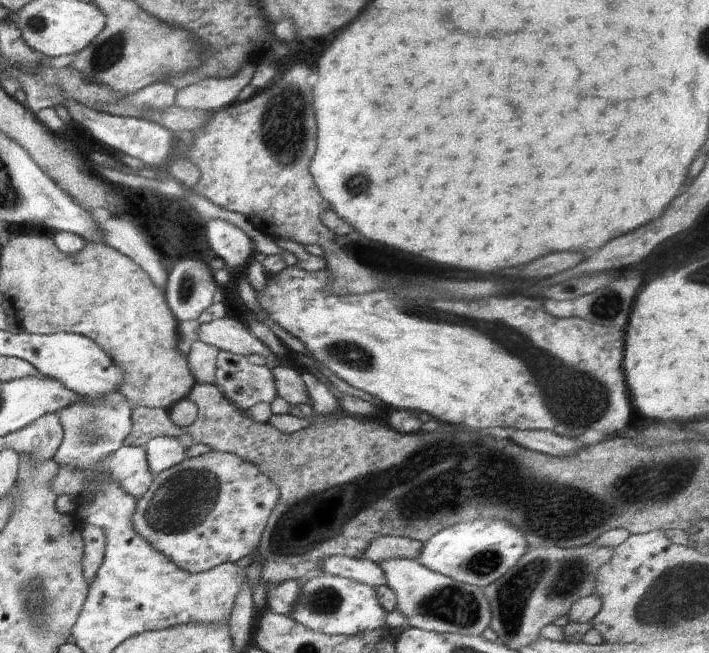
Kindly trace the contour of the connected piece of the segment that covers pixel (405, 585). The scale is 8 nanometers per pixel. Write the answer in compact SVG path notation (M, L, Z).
M390 558L378 562L386 586L396 596L396 610L406 618L406 626L424 631L481 636L489 628L491 609L479 587L461 584L448 576L418 564L416 559Z

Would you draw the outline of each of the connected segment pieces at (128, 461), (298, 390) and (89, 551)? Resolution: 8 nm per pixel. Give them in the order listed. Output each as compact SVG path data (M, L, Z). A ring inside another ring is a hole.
M120 446L98 466L116 480L134 500L140 498L152 485L153 476L148 468L147 455L142 447Z
M280 364L280 366L271 367L271 370L274 374L274 385L278 397L284 399L291 406L309 404L310 398L306 386L301 375L294 368Z
M89 523L84 524L82 539L84 540L83 576L86 584L92 584L96 572L100 570L105 556L106 538L104 530Z

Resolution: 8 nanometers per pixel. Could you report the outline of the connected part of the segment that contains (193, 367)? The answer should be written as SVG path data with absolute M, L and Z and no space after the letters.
M196 341L190 344L190 354L187 356L188 368L197 384L215 384L216 358L220 350L212 344Z

